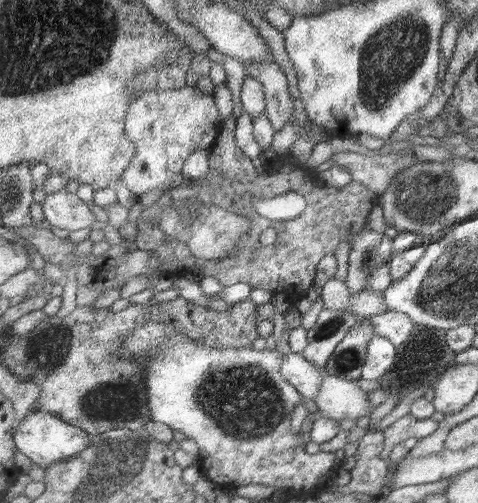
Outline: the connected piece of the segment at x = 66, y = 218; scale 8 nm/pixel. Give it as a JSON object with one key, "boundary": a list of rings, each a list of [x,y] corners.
{"boundary":[[[65,189],[49,194],[42,206],[45,220],[48,220],[51,226],[70,232],[91,227],[96,222],[96,216],[90,210],[90,203]]]}

